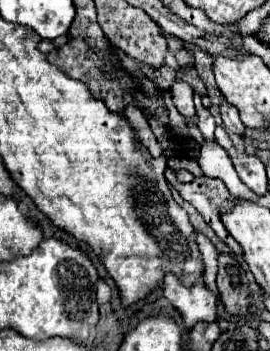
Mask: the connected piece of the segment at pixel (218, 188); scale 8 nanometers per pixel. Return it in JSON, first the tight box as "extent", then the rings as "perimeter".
{"extent":[165,168,242,255],"perimeter":[[[167,168],[165,171],[166,180],[175,188],[178,193],[192,203],[198,213],[204,217],[204,221],[216,231],[216,235],[236,253],[242,255],[242,247],[232,239],[232,235],[224,229],[220,221],[220,211],[232,203],[232,197],[226,189],[226,185],[220,179],[212,179],[206,175],[194,177],[192,183],[180,183],[176,179],[175,171]]]}

